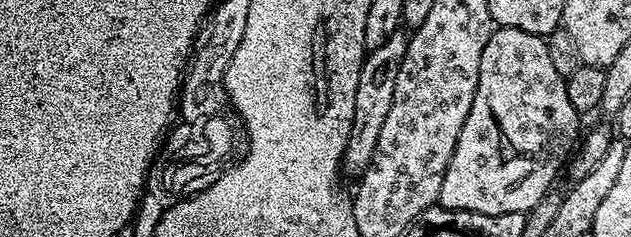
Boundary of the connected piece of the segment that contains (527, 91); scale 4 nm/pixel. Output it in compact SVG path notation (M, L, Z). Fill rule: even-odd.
M496 28L495 32L491 34L489 43L485 43L485 51L481 51L481 71L477 75L477 91L473 95L473 107L469 107L465 127L461 127L461 135L457 139L457 147L453 151L453 159L449 159L449 167L445 171L445 179L441 183L438 204L444 209L464 209L494 217L502 213L530 213L533 207L537 207L537 203L541 203L541 199L546 193L552 192L554 185L551 184L554 183L559 168L562 170L565 162L572 156L581 137L579 121L581 121L581 115L575 110L573 103L569 103L567 82L557 71L557 67L553 67L546 40L529 31Z

